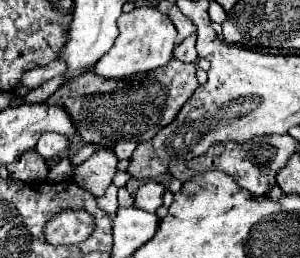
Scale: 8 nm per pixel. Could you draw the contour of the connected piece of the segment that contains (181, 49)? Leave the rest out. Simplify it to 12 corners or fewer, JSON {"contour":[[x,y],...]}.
{"contour":[[183,39],[175,47],[175,59],[185,63],[197,61],[195,39]]}

